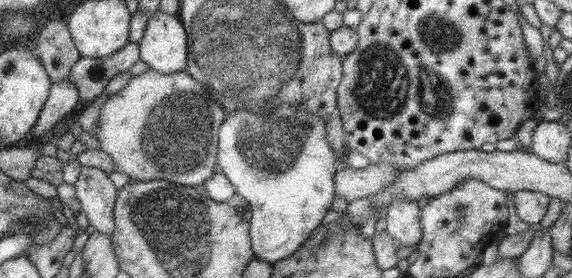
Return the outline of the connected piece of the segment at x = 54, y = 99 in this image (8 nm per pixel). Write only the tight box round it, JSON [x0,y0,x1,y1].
[26,80,80,142]

